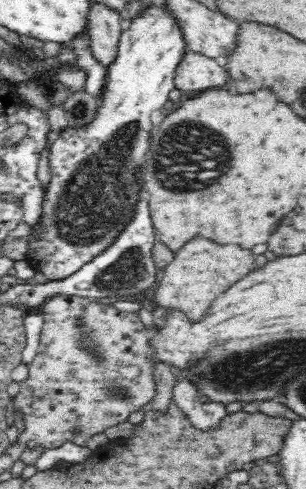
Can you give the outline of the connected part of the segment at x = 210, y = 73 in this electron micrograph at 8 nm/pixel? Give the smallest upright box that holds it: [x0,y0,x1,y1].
[175,50,228,93]

